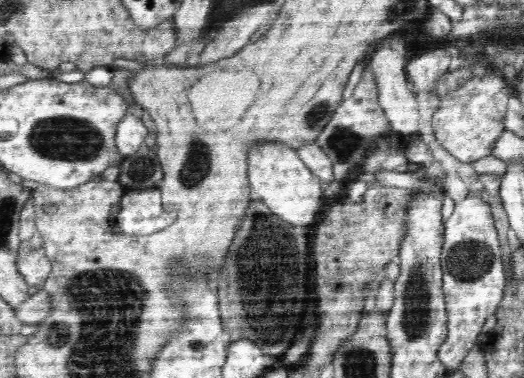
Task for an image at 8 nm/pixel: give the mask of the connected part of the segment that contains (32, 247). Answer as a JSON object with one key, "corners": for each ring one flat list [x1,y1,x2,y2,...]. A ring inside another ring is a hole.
{"corners":[[38,234,21,241,17,256,18,272,29,286,42,287,50,274,50,262,44,252,44,242]]}

